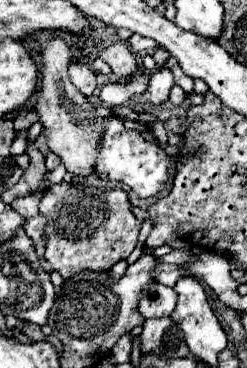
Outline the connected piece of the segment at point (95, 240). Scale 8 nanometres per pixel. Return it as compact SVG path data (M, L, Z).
M53 184L41 198L39 210L49 220L45 260L65 280L81 270L111 270L119 260L127 260L137 246L143 224L141 218L135 218L127 194L119 188L103 192L85 184Z

